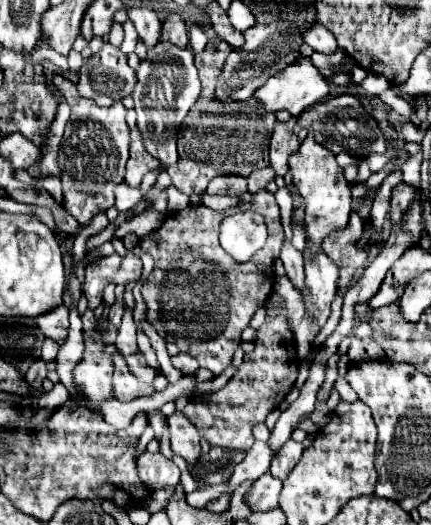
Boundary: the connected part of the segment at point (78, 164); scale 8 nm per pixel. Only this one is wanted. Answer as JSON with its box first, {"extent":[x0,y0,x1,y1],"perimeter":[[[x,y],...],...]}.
{"extent":[54,74,130,224],"perimeter":[[[56,74],[54,84],[66,94],[72,108],[70,122],[60,142],[58,164],[62,168],[62,194],[64,208],[80,222],[88,224],[90,218],[98,212],[104,212],[114,204],[114,186],[124,176],[124,166],[128,160],[128,142],[130,130],[126,124],[126,108],[122,102],[112,106],[98,106],[90,98],[78,96],[78,88],[66,76]]]}

